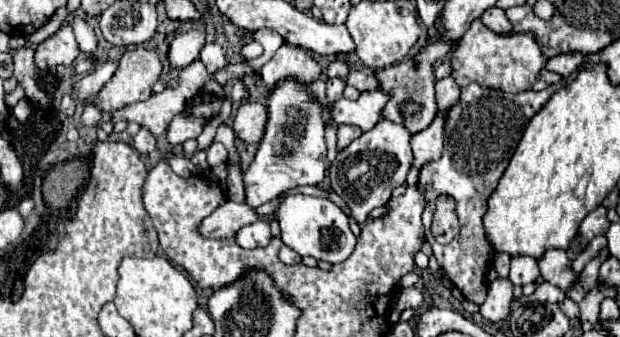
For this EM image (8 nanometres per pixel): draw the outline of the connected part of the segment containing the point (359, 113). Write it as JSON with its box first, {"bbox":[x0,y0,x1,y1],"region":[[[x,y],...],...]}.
{"bbox":[330,84,390,132],"region":[[[378,84],[372,90],[360,92],[358,100],[348,100],[348,98],[338,100],[332,106],[330,114],[336,124],[352,124],[366,132],[374,126],[374,120],[384,118],[382,110],[388,100],[390,100],[390,94]]]}

